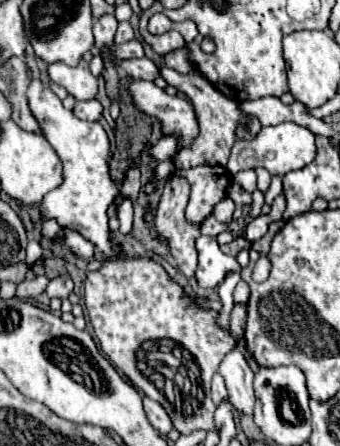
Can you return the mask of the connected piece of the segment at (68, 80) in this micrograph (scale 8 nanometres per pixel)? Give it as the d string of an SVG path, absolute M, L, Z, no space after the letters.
M82 59L76 67L70 67L66 63L50 63L48 65L48 77L52 83L58 83L62 87L68 89L68 93L72 97L76 97L78 101L86 101L86 99L94 99L96 91L98 91L98 81L96 77L90 73L88 63Z

